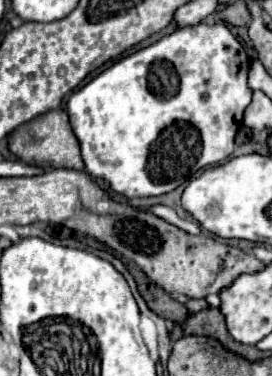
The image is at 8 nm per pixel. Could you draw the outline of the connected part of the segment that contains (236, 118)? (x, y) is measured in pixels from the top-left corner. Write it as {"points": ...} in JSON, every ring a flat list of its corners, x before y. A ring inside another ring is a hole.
{"points":[[216,23,216,25,194,25,194,27,184,27,184,29,176,29,174,33,162,37,160,41,156,41,154,45,140,49,124,59,120,59,118,63,114,63,112,67,108,67,106,71,102,71,98,77,94,77,88,85,84,85,82,89,74,91,68,99,68,115,70,115,70,123,74,129,74,135,80,143,80,153,82,153,82,161,86,167,86,173,96,181,102,179,108,185,108,191,112,191,114,195,122,195,126,199,132,197,154,197,154,195,164,195,174,191,178,185,182,185,186,181,186,177,194,175,196,171,200,171,206,165,214,165,220,163,224,159,228,159,234,151,234,135,242,123,242,115,244,109,248,107,248,103,252,101,252,91,248,89,248,67,250,67,250,59,244,51,244,47,238,43,238,39,228,31,228,27,224,23],[172,67,178,75,178,81,172,81]]}

